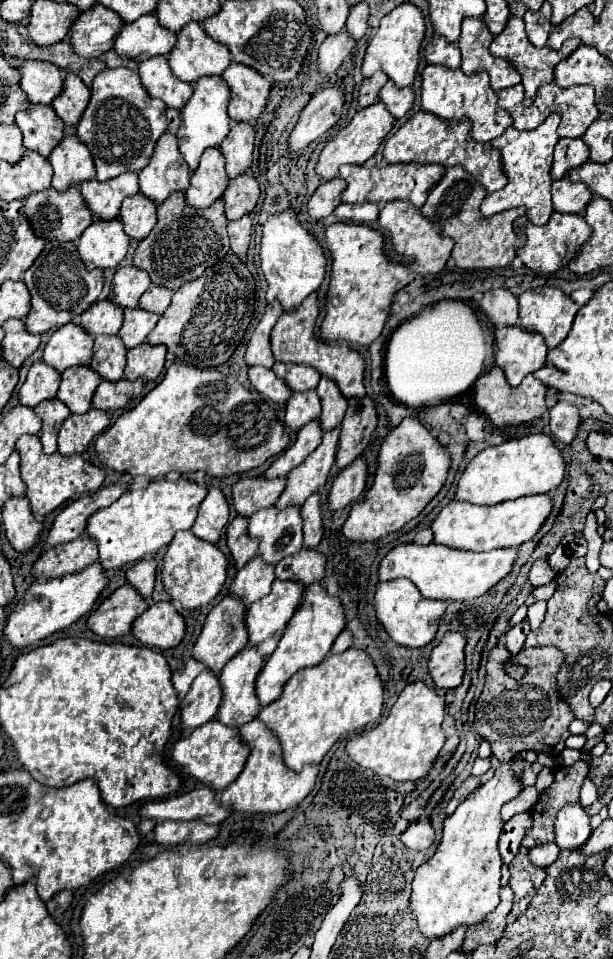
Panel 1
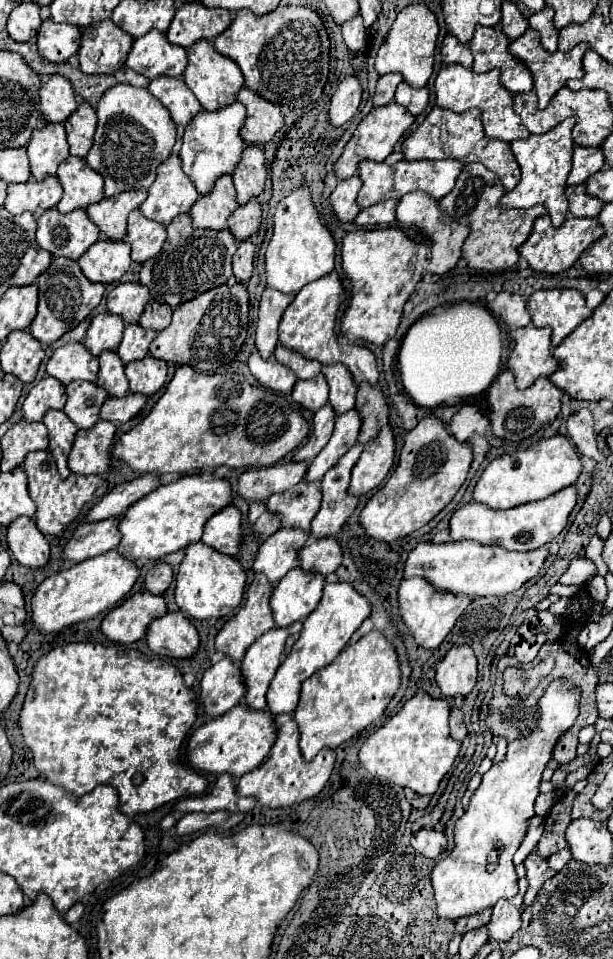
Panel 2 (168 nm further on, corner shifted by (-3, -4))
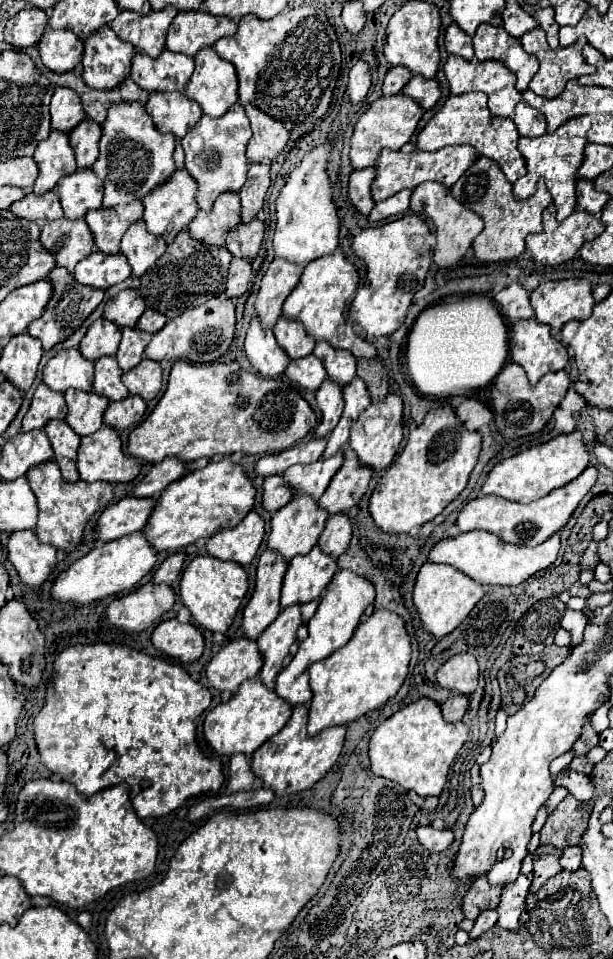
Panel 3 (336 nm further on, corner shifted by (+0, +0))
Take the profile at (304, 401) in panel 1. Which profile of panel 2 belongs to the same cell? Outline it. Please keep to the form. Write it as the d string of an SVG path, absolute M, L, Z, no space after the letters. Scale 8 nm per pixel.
M320 373L318 377L310 379L310 381L296 381L294 389L292 389L292 399L294 403L298 403L302 409L308 411L318 411L322 405L328 403L328 385L324 375Z

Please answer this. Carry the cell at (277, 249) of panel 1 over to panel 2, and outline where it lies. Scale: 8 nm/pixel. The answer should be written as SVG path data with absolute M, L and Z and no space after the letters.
M302 183L290 195L286 195L274 211L274 235L266 251L266 277L272 289L284 293L296 293L306 283L324 277L334 269L336 241L328 227L320 221L312 203L308 183Z

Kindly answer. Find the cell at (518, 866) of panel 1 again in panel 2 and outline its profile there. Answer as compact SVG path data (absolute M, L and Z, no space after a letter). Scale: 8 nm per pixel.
M530 853L530 855L526 857L524 865L526 865L526 869L528 869L526 877L528 877L528 881L530 881L528 891L526 891L526 895L524 895L524 905L530 905L530 903L534 901L534 897L536 897L536 893L538 893L538 889L542 887L542 883L544 883L546 879L554 877L556 871L552 871L552 869L548 867L548 861L546 861L544 857L540 857L538 853Z

